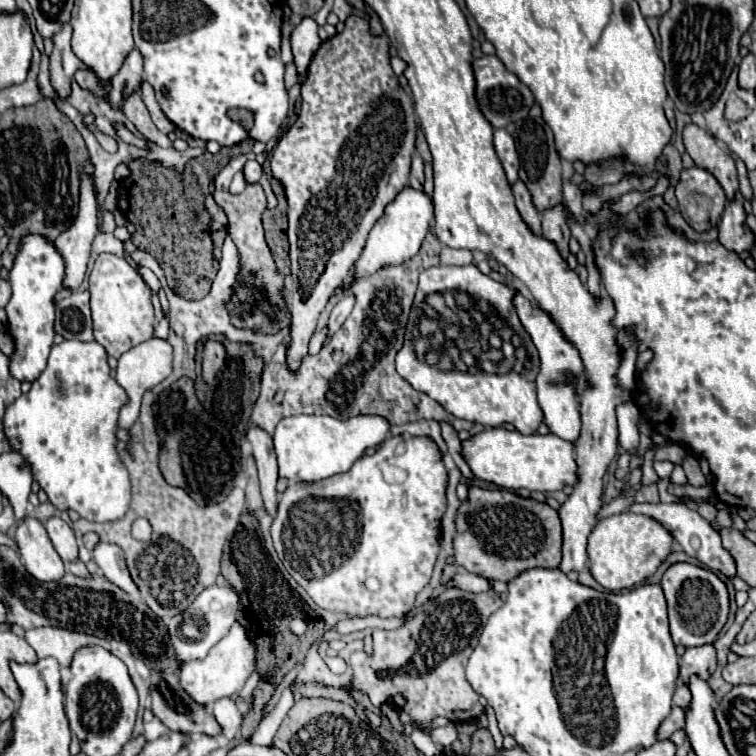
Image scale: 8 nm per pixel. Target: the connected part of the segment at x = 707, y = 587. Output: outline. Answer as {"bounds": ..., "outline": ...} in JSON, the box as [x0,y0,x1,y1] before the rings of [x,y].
{"bounds":[661,563,729,647],"outline":[[[675,563],[665,571],[661,587],[665,591],[669,607],[669,625],[675,645],[697,647],[713,643],[717,633],[725,625],[729,613],[729,595],[725,583],[713,571],[703,569],[699,565]]]}

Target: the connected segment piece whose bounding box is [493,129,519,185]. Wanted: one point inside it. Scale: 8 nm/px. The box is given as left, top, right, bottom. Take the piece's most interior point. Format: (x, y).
(504, 145)

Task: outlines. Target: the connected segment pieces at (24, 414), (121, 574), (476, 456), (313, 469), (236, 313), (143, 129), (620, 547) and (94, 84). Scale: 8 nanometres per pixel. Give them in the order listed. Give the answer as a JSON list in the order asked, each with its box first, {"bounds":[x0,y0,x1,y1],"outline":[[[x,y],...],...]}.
[{"bounds":[5,341,131,523],"outline":[[[63,341],[51,347],[47,367],[33,381],[31,391],[21,395],[5,411],[5,433],[11,439],[15,451],[19,451],[33,465],[33,479],[45,489],[49,501],[59,509],[75,509],[83,519],[105,523],[121,519],[131,501],[131,483],[125,465],[115,451],[115,431],[119,409],[127,401],[125,391],[111,379],[105,349],[97,343]]]},{"bounds":[93,543,139,595],"outline":[[[99,543],[93,551],[93,561],[99,565],[99,569],[103,569],[103,575],[111,583],[115,583],[117,587],[121,587],[123,591],[127,591],[131,595],[139,593],[137,585],[129,577],[129,569],[127,569],[125,555],[123,555],[121,547],[109,545],[109,543]]]},{"bounds":[463,427,577,493],"outline":[[[503,427],[485,429],[483,433],[463,441],[463,457],[469,463],[475,477],[495,483],[503,489],[529,489],[541,493],[553,493],[567,485],[577,485],[575,445],[561,437],[549,435],[521,435],[519,431],[507,431]]]},{"bounds":[273,415,389,481],"outline":[[[295,415],[279,421],[273,435],[279,461],[279,477],[293,481],[321,481],[337,473],[345,473],[367,447],[377,447],[389,435],[389,421],[377,415],[357,415],[347,421],[329,415]]]},{"bounds":[213,185,291,335],"outline":[[[247,185],[245,191],[239,195],[231,195],[229,191],[215,191],[213,197],[229,219],[227,233],[233,239],[237,253],[241,257],[241,273],[237,273],[237,285],[233,285],[233,297],[225,301],[231,325],[239,329],[263,331],[267,335],[287,329],[291,325],[291,317],[289,317],[289,303],[283,299],[285,275],[277,271],[273,253],[263,235],[261,213],[267,209],[267,199],[261,185]]]},{"bounds":[123,93,171,147],"outline":[[[137,93],[131,95],[131,97],[125,101],[123,113],[125,113],[125,117],[137,127],[137,131],[139,131],[141,135],[145,135],[147,141],[157,143],[157,145],[161,145],[161,147],[171,147],[171,139],[169,139],[167,135],[163,135],[163,133],[153,125],[151,117],[149,117],[149,111],[147,111],[145,103],[141,101],[141,97],[139,97]]]},{"bounds":[589,513,673,591],"outline":[[[619,513],[601,519],[591,535],[589,535],[589,561],[591,561],[591,575],[599,585],[609,591],[621,591],[635,587],[649,579],[657,567],[665,561],[665,557],[673,551],[673,535],[665,529],[659,521],[653,521],[647,515],[637,513]]]},{"bounds":[75,69,109,97],"outline":[[[79,69],[79,71],[75,73],[75,81],[77,81],[83,89],[89,89],[89,91],[93,91],[93,93],[99,95],[99,97],[105,97],[107,91],[109,91],[109,87],[101,87],[101,83],[97,81],[97,77],[95,77],[89,69]]]}]

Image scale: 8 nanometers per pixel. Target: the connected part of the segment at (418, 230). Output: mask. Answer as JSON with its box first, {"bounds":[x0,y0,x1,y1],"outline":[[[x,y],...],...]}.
{"bounds":[349,187,433,279],"outline":[[[405,187],[397,195],[397,199],[385,207],[383,217],[371,229],[371,233],[367,237],[367,245],[365,245],[361,257],[357,259],[357,265],[353,265],[349,277],[351,279],[369,277],[369,275],[377,273],[377,269],[385,269],[389,265],[401,265],[401,263],[409,261],[411,257],[415,257],[427,231],[429,231],[431,219],[433,219],[431,199],[423,191],[415,191],[411,187]]]}

